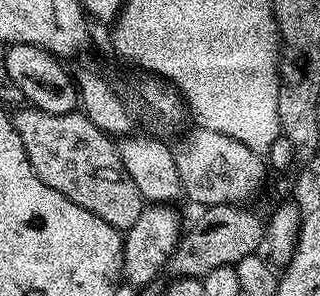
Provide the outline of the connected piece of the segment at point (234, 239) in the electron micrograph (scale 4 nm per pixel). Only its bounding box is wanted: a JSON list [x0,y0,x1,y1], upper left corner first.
[169,205,265,278]

